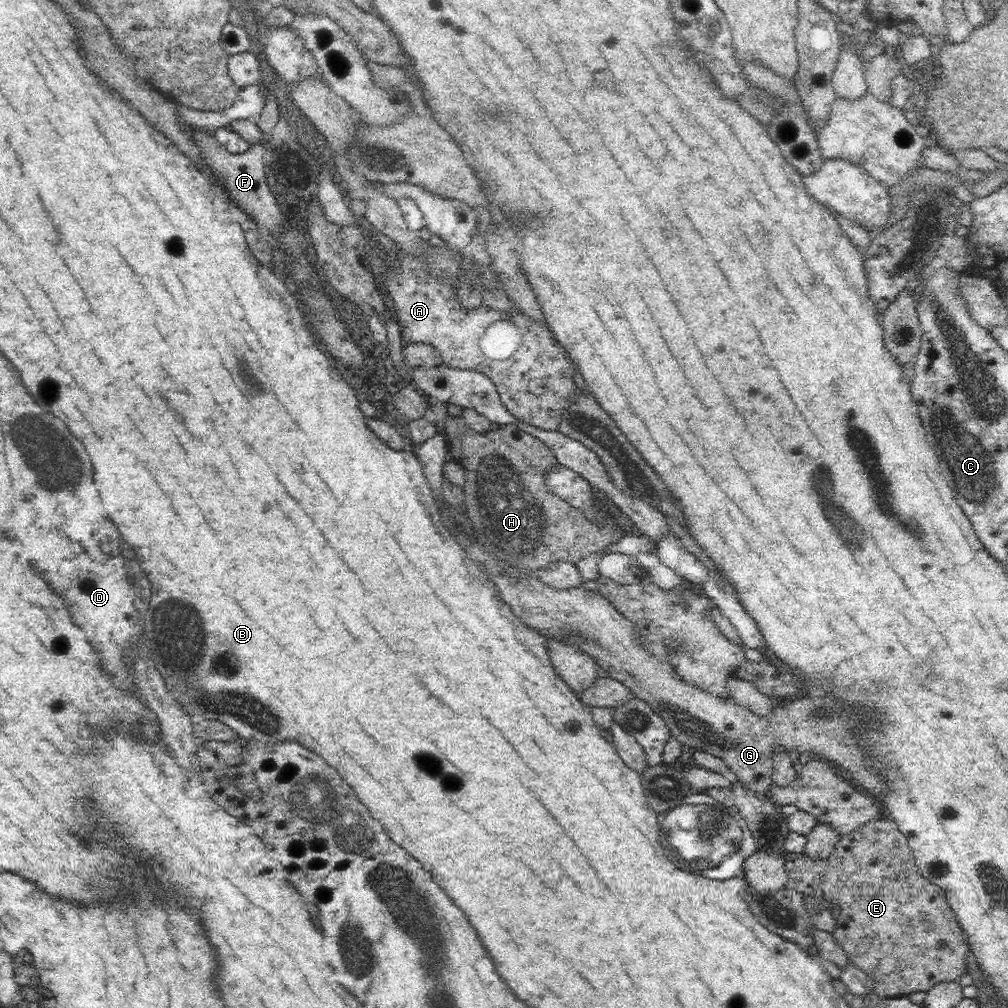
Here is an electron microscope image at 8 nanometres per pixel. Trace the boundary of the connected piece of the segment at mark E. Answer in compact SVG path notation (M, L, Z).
M872 820L866 824L855 828L848 834L843 834L836 843L834 850L828 854L825 859L812 859L806 854L797 855L793 861L786 863L788 873L788 888L796 890L803 894L804 897L811 898L812 894L816 896L823 894L832 904L836 910L837 926L836 940L838 944L844 949L849 962L851 962L858 969L862 969L874 983L875 994L881 998L894 997L899 995L908 995L911 992L928 992L934 984L938 982L952 982L959 980L960 976L966 974L966 957L969 954L969 944L967 943L965 932L958 922L956 916L952 912L946 897L941 890L933 882L930 882L924 875L920 874L918 865L914 860L912 849L909 847L909 840L900 832L898 825L894 820Z

